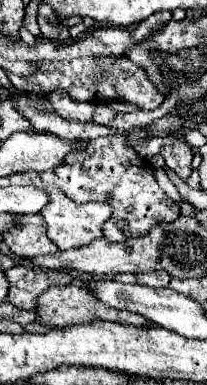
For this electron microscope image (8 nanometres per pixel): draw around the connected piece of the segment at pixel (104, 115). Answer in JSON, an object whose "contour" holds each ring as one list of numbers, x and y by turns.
{"contour":[[98,104,96,112,94,112,94,124,108,124,110,120,114,120,116,114,118,114,116,110,112,110,112,108,104,106,104,104]]}

